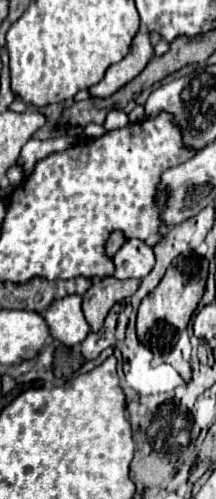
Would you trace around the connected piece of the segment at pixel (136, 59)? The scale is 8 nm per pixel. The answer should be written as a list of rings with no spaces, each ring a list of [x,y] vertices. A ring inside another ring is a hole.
[[[138,32],[136,38],[132,40],[130,52],[118,64],[112,64],[106,70],[104,80],[100,80],[96,86],[92,86],[88,90],[90,98],[108,98],[114,92],[118,92],[124,84],[134,80],[146,68],[152,52],[154,50],[152,50],[152,44],[148,40],[148,34],[146,32]]]

